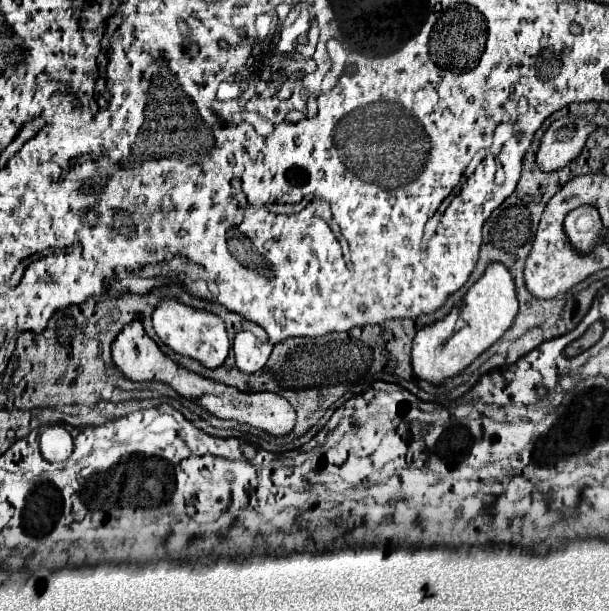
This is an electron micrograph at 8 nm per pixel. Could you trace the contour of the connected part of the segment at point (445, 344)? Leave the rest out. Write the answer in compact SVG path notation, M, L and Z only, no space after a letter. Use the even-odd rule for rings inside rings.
M492 263L467 295L472 295L468 307L454 307L446 319L422 327L416 333L412 345L412 367L418 379L424 379L432 385L442 385L444 381L460 375L478 355L482 355L512 327L518 315L518 299L514 279L502 263ZM460 319L466 325L460 325Z

